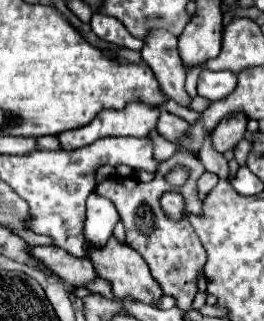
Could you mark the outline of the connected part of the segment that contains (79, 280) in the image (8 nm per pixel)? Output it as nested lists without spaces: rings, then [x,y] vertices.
[[[31,246],[31,254],[69,286],[85,286],[89,280],[95,278],[93,264],[87,256],[73,258],[69,252],[57,246]]]

